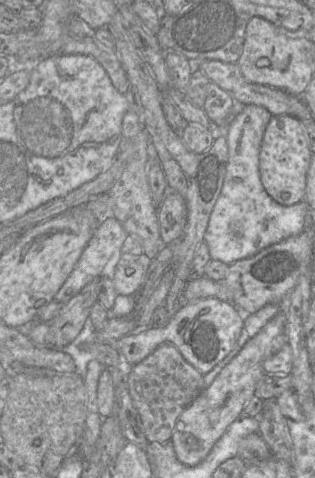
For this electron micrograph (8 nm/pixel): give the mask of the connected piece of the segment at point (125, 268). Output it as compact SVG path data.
M121 253L112 279L119 295L135 295L141 286L146 269L151 260L145 255L135 256Z

